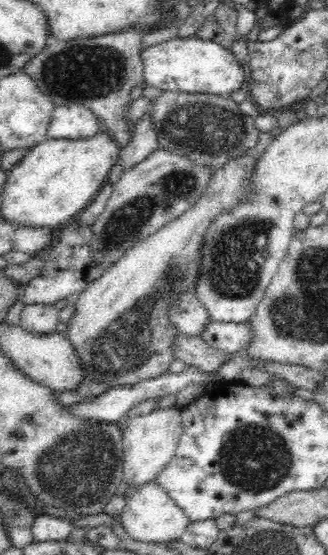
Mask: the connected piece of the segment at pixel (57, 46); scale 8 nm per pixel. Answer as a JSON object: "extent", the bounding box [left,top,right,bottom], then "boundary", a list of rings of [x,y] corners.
{"extent":[21,24,144,147],"boundary":[[[131,24],[113,34],[56,40],[29,58],[21,72],[27,73],[56,107],[81,103],[92,110],[97,119],[105,122],[108,133],[119,146],[126,147],[131,128],[126,117],[126,110],[132,102],[131,90],[144,82],[139,55],[143,34],[142,28]]]}

